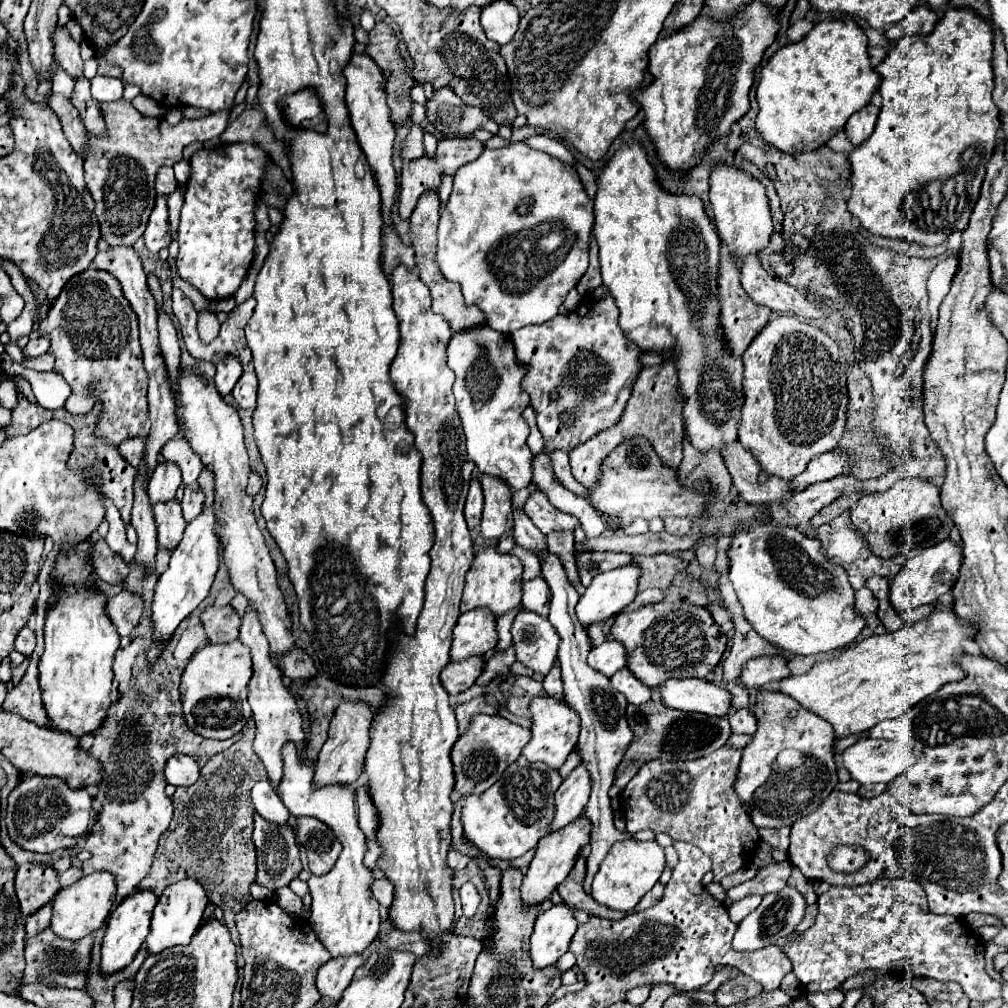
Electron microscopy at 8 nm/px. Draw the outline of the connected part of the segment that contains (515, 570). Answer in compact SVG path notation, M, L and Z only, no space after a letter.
M495 548L481 550L475 556L471 570L467 572L467 578L465 578L461 612L469 612L469 610L475 610L475 608L487 608L487 610L491 610L491 614L495 618L501 618L509 610L519 608L521 596L523 596L521 574L523 574L523 566L519 562L519 558L515 558L511 554L499 554Z

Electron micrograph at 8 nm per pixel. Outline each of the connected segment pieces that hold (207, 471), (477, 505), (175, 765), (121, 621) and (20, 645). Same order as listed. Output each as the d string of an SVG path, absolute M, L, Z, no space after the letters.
M203 468L203 472L199 474L199 486L203 488L205 492L205 506L211 504L215 498L213 498L213 492L215 492L215 476L211 472L211 468Z
M473 478L471 486L469 486L469 496L465 502L465 520L467 520L469 528L475 528L479 524L481 510L483 510L483 492L481 492L479 480Z
M173 754L165 766L167 784L191 786L199 778L199 764L187 754Z
M123 590L119 592L115 598L109 600L107 604L107 614L111 616L111 622L117 626L119 636L131 636L135 626L141 620L145 602L141 598L141 594Z
M27 626L17 634L15 650L21 652L21 654L25 654L25 656L33 654L33 650L35 650L35 636L33 636L33 632Z

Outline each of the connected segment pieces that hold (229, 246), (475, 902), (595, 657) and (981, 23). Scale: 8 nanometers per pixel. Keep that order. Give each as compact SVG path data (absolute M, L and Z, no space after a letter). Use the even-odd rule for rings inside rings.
M221 144L191 156L185 204L179 224L177 272L207 300L231 298L243 282L255 248L253 206L259 196L267 154L255 144Z
M471 882L463 884L461 890L459 890L459 894L461 894L461 904L463 904L463 914L467 918L471 918L477 912L479 904L481 904L481 896L479 896L475 884L471 884Z
M607 640L601 646L591 648L587 662L593 670L611 678L617 670L625 668L625 648L617 640Z
M949 8L943 18L935 24L935 30L927 36L909 36L899 40L883 58L883 62L875 68L881 74L881 86L879 86L879 94L883 96L883 108L879 112L877 118L877 126L875 132L871 134L867 144L861 144L859 148L855 148L849 154L849 162L851 162L851 198L847 202L847 206L851 208L851 214L859 218L861 226L865 230L869 230L871 234L879 234L879 236L887 236L887 238L905 238L923 246L939 246L951 232L955 230L963 230L969 222L969 216L973 212L975 200L979 198L979 186L983 182L985 176L985 166L993 156L993 148L997 144L997 132L999 132L999 110L991 100L991 92L995 88L993 82L993 26L989 20L985 20L983 16L979 16L973 8Z

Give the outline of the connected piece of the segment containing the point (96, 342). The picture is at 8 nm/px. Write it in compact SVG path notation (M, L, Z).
M87 268L85 272L75 274L63 286L61 294L53 300L47 318L41 320L39 324L39 334L51 340L49 350L55 356L53 372L63 376L73 390L63 406L69 414L87 414L95 406L95 402L101 402L105 410L97 424L99 436L109 438L113 444L119 444L121 440L131 436L141 438L149 436L151 420L147 408L147 372L141 360L137 314L133 312L129 300L125 298L121 282L113 274L97 268Z

